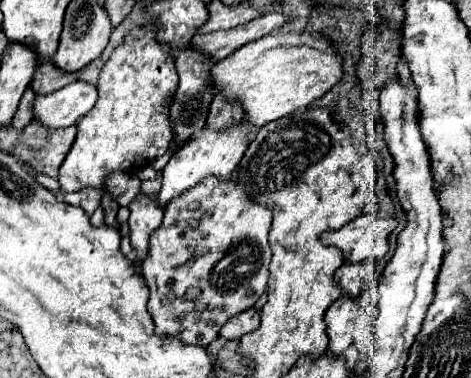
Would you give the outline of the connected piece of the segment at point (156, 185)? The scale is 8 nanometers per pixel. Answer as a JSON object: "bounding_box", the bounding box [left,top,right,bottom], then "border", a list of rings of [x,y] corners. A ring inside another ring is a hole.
{"bounding_box":[140,171,162,195],"border":[[[158,171],[157,179],[153,181],[141,181],[140,193],[146,195],[158,194],[162,186],[162,171]]]}

